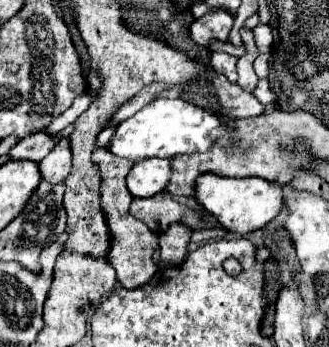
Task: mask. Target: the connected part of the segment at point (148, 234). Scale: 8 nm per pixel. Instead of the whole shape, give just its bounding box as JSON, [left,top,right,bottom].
[93,146,157,288]

